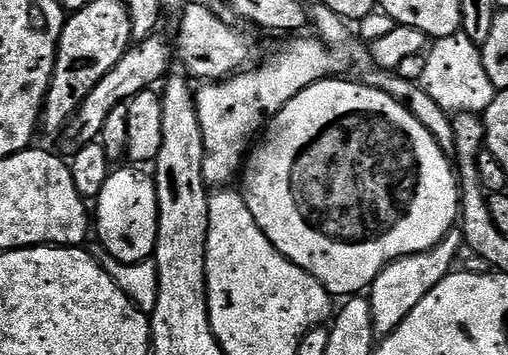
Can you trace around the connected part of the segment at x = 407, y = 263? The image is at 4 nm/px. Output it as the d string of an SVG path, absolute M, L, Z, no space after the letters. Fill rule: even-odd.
M451 231L440 244L428 252L401 257L380 271L380 275L371 283L368 290L375 338L385 339L398 330L400 323L408 319L412 307L416 307L416 303L420 303L420 299L424 299L424 295L428 295L432 287L436 287L436 283L440 283L452 272L455 268L454 256L457 255L458 248L461 250L463 245L461 236Z

